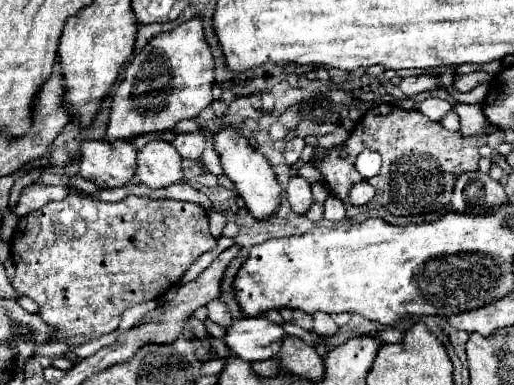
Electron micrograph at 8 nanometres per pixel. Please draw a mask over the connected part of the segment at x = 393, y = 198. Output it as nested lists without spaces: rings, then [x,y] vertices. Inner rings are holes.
[[[376,104],[356,122],[354,130],[348,134],[344,144],[326,150],[326,154],[320,158],[314,158],[312,166],[320,170],[322,182],[328,188],[328,192],[336,196],[340,202],[344,202],[348,218],[378,206],[384,206],[394,216],[426,214],[450,204],[454,180],[462,172],[478,170],[478,148],[484,144],[486,134],[464,136],[458,130],[446,130],[440,122],[428,120],[418,110],[404,110],[396,104]],[[342,150],[346,150],[348,154],[346,160],[340,158]],[[364,150],[374,150],[382,156],[382,170],[374,178],[366,180],[376,190],[372,202],[368,202],[366,206],[352,206],[348,202],[348,190],[352,184],[364,180],[358,174],[354,162],[358,154]]]

